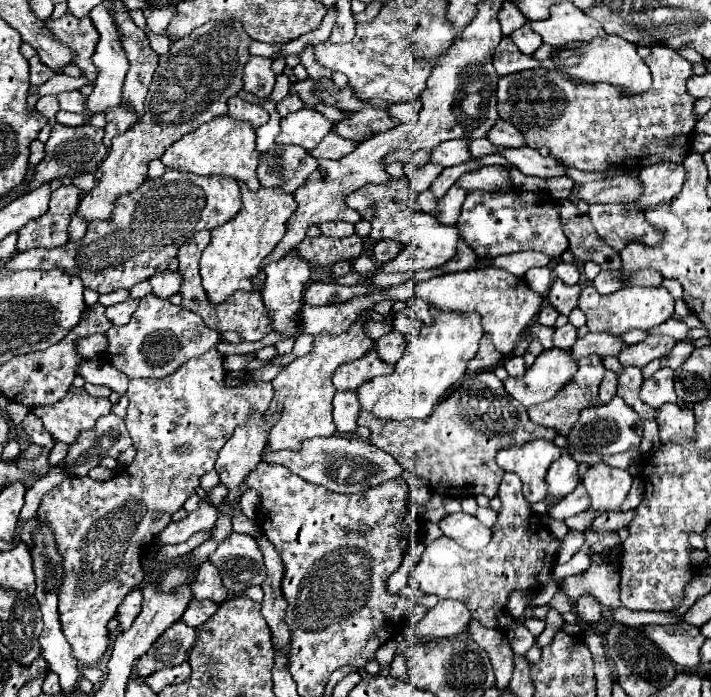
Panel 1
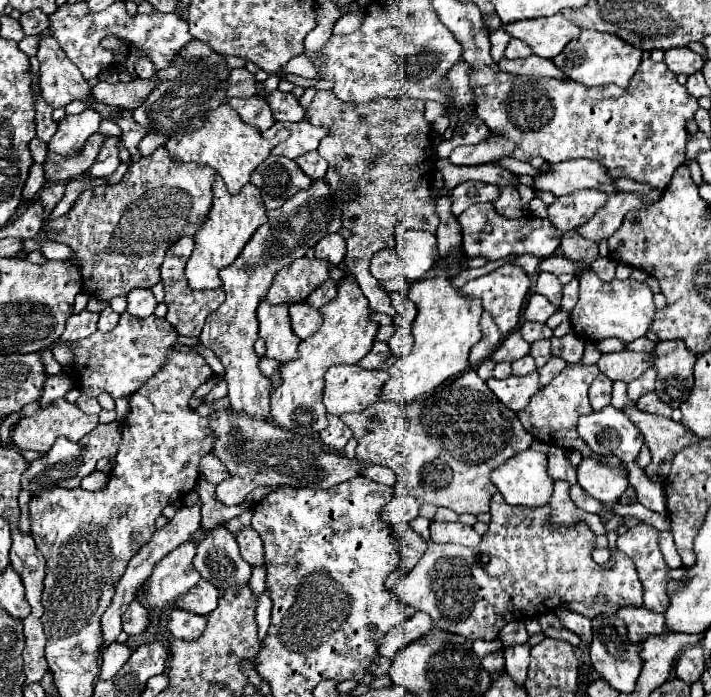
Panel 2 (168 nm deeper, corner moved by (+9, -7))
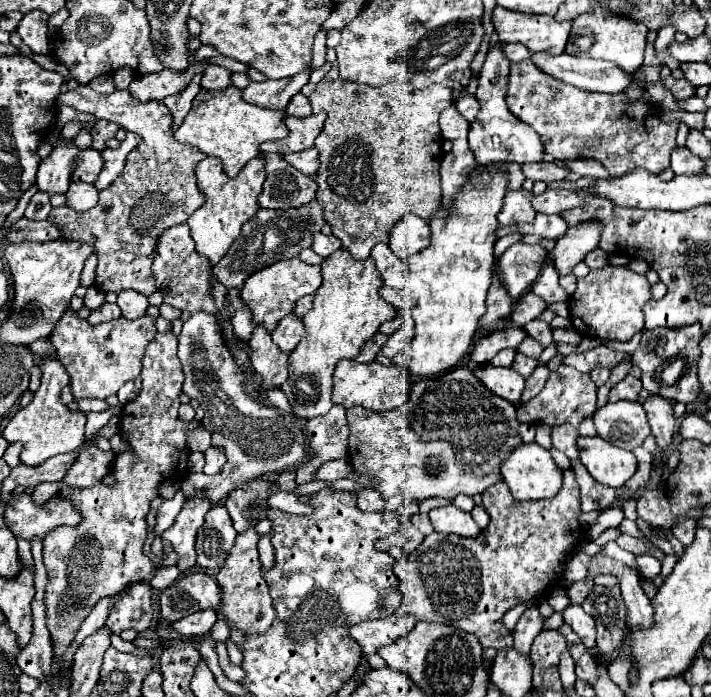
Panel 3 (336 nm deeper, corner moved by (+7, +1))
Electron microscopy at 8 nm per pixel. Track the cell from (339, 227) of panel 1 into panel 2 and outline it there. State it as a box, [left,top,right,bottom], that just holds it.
[315,234,345,266]

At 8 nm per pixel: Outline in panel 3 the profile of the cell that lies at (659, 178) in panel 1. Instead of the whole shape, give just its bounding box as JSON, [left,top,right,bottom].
[551,220,603,274]

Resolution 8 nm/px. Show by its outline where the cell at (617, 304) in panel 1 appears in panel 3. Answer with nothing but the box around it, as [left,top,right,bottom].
[569,266,651,340]

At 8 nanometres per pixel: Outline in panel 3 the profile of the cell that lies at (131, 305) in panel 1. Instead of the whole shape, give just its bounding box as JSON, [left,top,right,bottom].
[87,302,121,326]

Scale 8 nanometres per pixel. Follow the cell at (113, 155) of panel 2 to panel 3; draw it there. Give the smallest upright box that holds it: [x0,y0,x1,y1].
[71,148,103,182]

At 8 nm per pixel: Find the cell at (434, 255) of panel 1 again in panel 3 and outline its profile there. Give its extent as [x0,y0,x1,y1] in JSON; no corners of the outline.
[389,214,431,260]

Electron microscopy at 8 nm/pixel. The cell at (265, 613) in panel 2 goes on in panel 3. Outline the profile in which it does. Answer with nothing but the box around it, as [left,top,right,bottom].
[259,536,273,572]

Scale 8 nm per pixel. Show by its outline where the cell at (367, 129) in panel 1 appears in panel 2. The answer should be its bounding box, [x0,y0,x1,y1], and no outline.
[305,90,439,316]

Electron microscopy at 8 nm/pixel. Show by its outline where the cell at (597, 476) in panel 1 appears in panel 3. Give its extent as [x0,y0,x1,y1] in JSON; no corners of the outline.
[577,436,637,488]

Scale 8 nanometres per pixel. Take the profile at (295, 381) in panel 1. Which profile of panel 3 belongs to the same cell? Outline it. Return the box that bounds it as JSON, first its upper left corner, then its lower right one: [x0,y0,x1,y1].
[281,248,395,420]

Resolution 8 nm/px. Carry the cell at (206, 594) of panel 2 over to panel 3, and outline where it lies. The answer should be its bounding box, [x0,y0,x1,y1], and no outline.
[161,572,221,622]

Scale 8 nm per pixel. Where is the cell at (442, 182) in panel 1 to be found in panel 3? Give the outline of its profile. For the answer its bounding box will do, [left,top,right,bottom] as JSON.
[521,162,569,182]

